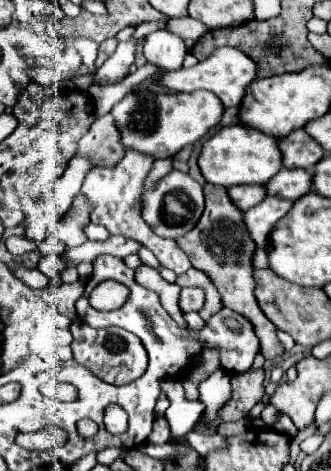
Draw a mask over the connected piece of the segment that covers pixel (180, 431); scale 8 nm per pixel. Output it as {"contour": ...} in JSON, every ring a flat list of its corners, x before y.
{"contour":[[162,381,162,389,164,389,166,397,170,399,166,419,170,423,172,437,180,439,194,427,194,423,198,423,198,419,204,411,204,403,198,399,188,401,184,397,184,389,182,389,180,381]]}

